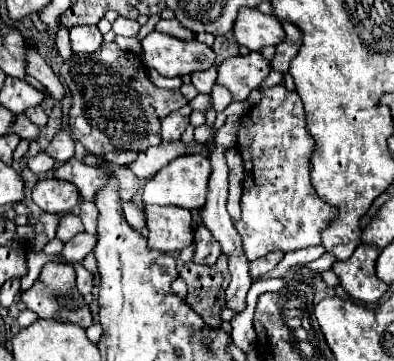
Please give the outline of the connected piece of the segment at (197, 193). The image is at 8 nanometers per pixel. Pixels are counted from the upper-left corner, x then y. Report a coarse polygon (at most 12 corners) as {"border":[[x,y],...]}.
{"border":[[168,162],[142,188],[144,204],[200,210],[210,162]]}

